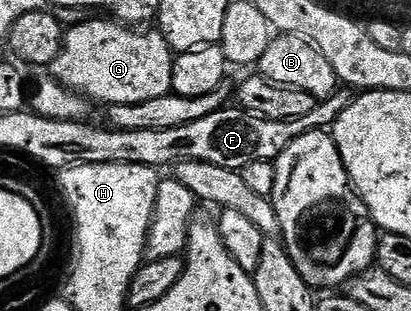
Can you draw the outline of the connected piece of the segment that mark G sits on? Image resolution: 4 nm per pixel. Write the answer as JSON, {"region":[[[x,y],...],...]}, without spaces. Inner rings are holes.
{"region":[[[86,17],[82,22],[65,28],[62,48],[56,61],[50,64],[49,74],[65,87],[73,87],[78,94],[85,95],[87,100],[101,105],[140,105],[140,101],[156,101],[156,97],[171,94],[174,89],[172,69],[176,55],[161,30],[135,29],[110,17],[98,18],[102,19]]]}

